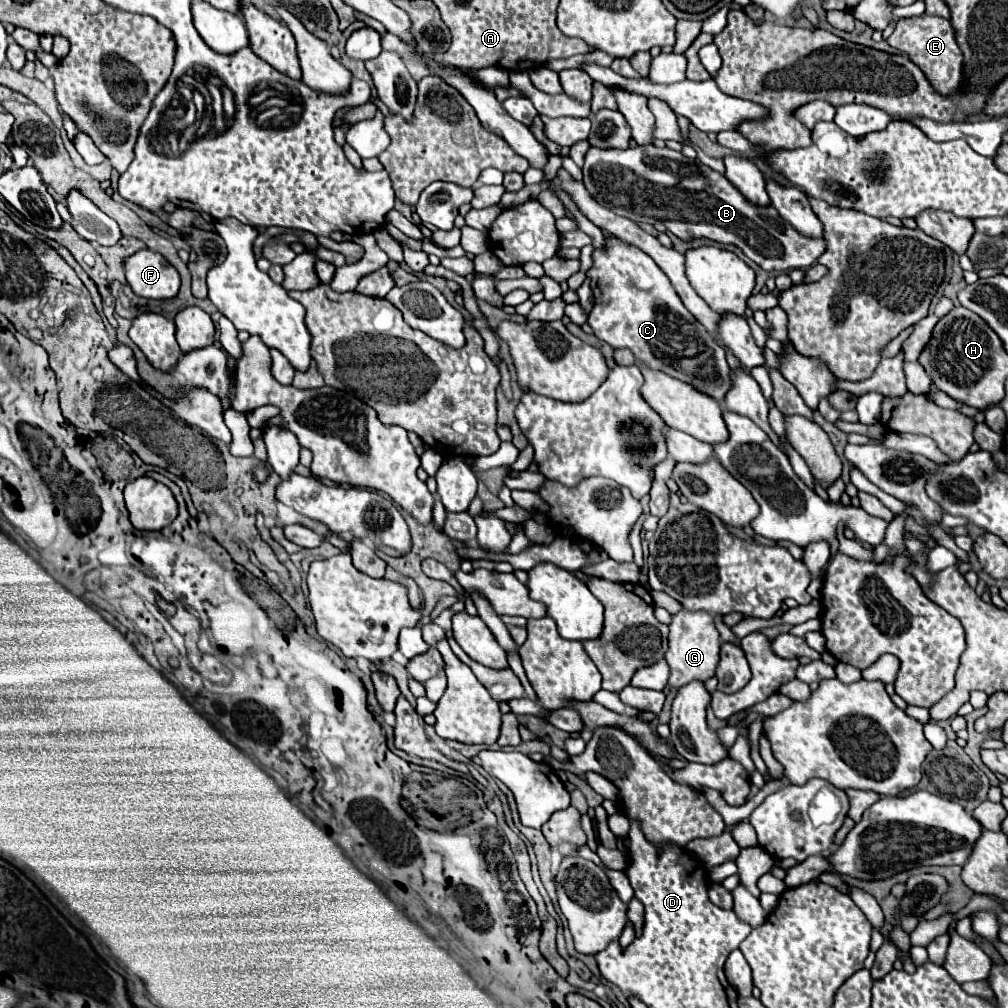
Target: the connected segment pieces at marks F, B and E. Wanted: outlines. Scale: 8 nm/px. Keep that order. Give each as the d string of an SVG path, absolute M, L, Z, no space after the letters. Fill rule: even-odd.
M142 249L126 259L126 279L132 291L146 299L172 299L180 289L178 271L158 253Z
M634 147L626 151L598 151L590 149L586 153L586 161L582 165L584 187L588 193L606 209L614 211L620 217L628 217L634 223L664 223L670 233L674 233L682 241L694 239L710 239L724 245L736 245L748 259L752 259L764 271L790 271L790 269L806 269L818 261L818 257L826 251L824 237L804 237L786 221L780 219L774 205L758 207L750 203L722 173L712 171L696 159L688 159L672 149L658 147Z
M920 15L920 17L908 17L896 21L896 27L892 35L886 39L890 47L896 47L898 51L906 53L914 65L920 67L928 83L934 91L940 95L954 95L958 93L964 83L964 57L956 43L956 35L952 29L952 23L938 15Z

